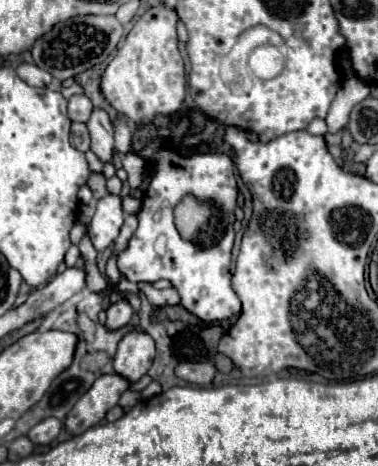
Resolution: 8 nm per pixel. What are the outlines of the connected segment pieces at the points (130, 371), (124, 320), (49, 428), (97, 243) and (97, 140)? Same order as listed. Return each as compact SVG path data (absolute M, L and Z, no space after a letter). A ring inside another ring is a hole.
M133 329L119 341L117 355L113 359L115 373L121 373L131 383L147 373L155 357L155 341L149 333Z
M119 299L117 303L113 303L109 309L107 309L107 327L109 329L119 329L119 327L125 327L129 321L131 321L131 315L133 315L133 307L127 299Z
M47 417L43 419L41 423L37 423L31 431L29 431L29 439L35 443L35 445L49 445L51 441L57 439L59 431L61 431L61 421L57 417Z
M107 195L99 199L95 215L89 223L89 237L97 251L103 251L111 247L119 235L119 229L123 225L123 209L121 209L121 197Z
M95 109L91 119L87 121L87 129L91 133L91 151L99 157L101 163L111 163L115 153L115 143L113 143L113 125L107 113Z

